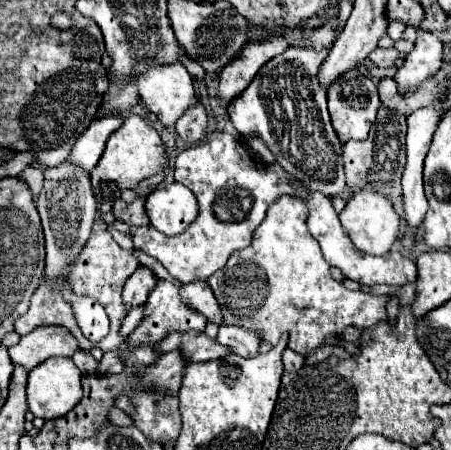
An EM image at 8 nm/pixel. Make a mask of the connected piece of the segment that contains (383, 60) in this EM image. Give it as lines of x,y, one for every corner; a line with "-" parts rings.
377,47
377,49
369,55
369,59
371,59
377,67
393,67
397,57
399,57
399,51
397,51
395,47
391,47
391,49
379,49
379,47

